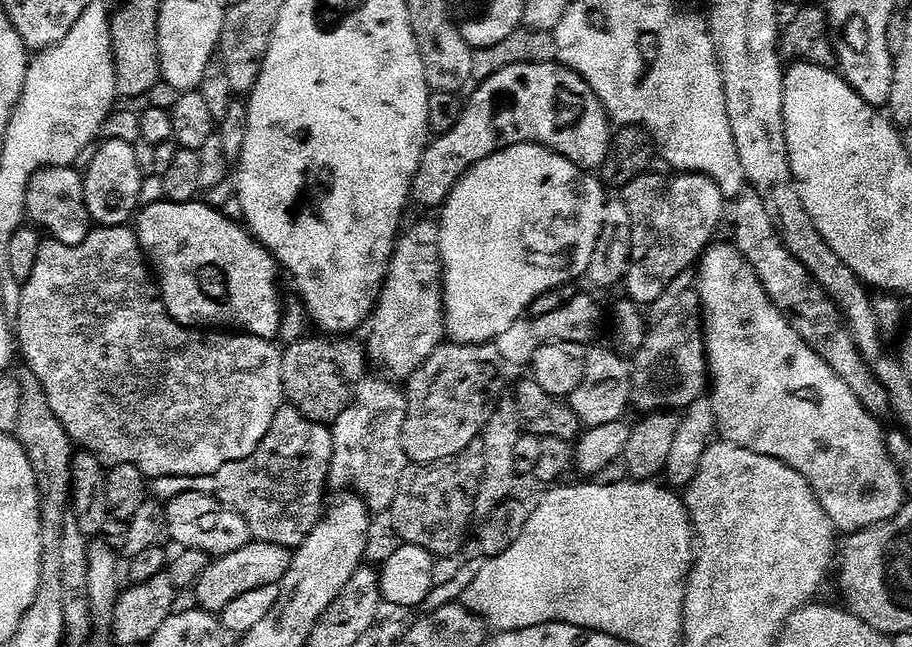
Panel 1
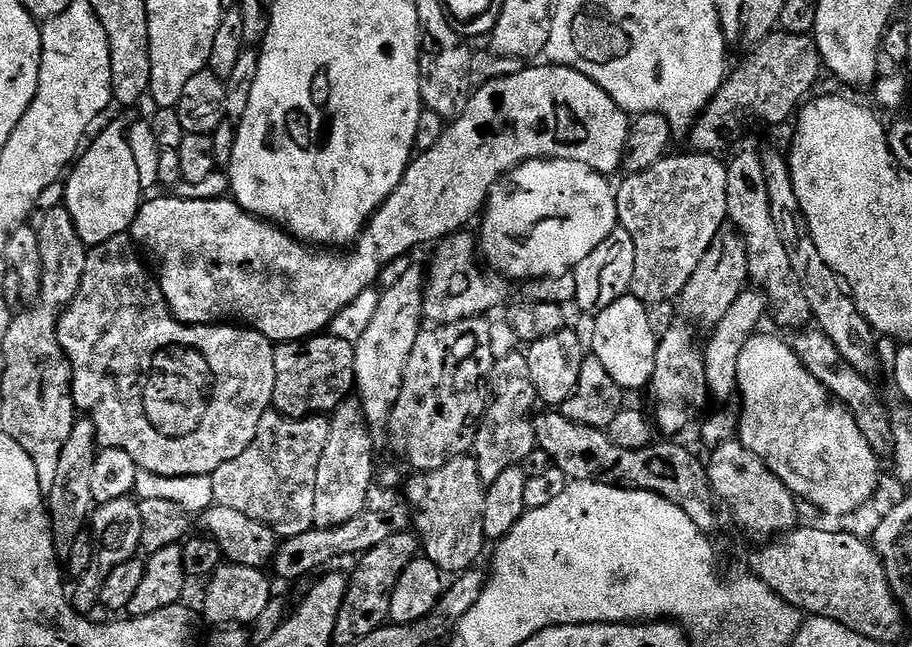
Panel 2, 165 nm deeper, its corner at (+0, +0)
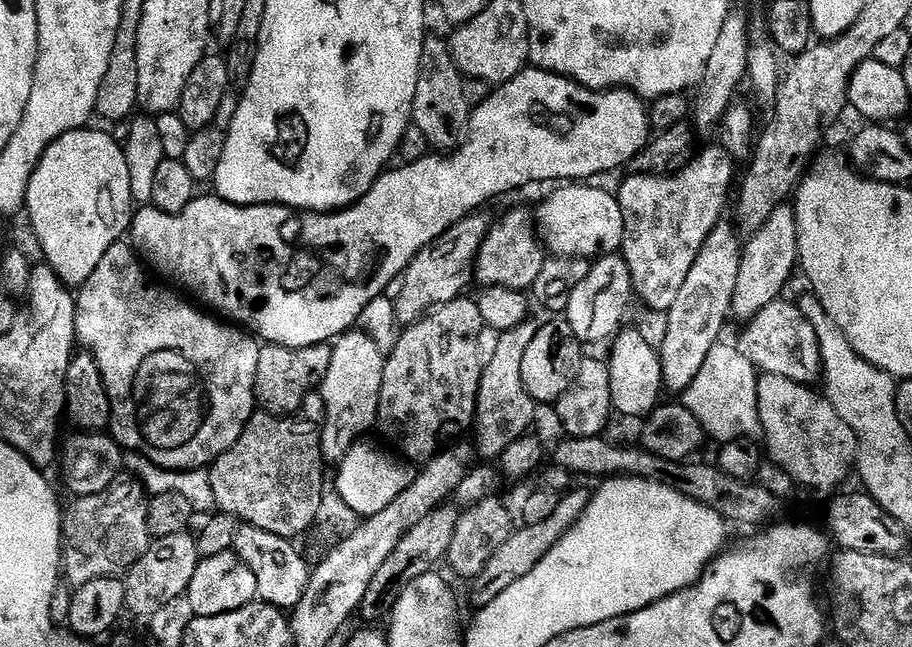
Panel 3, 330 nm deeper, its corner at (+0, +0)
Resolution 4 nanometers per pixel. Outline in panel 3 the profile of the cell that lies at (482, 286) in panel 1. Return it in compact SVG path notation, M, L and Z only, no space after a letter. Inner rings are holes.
M568 182L540 204L538 235L543 247L554 256L599 258L621 251L624 242L622 210L615 195L588 182Z

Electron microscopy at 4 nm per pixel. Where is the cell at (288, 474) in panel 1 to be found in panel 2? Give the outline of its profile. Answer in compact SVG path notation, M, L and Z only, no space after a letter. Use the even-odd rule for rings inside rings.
M275 410L262 414L254 442L250 442L250 446L246 446L238 458L218 466L218 470L212 472L215 503L226 506L226 510L238 510L238 514L246 514L246 518L262 522L280 538L312 530L316 522L314 490L318 482L318 462L322 458L322 450L326 450L326 438L330 438L330 420L327 415L293 418Z

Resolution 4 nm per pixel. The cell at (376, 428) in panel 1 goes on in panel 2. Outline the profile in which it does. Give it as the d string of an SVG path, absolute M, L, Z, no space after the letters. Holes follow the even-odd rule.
M423 267L421 268L408 268L384 293L380 296L380 301L376 304L376 309L372 312L372 317L368 320L368 325L360 332L360 337L355 337L354 347L356 353L354 354L354 374L356 375L356 386L354 389L355 395L358 397L358 403L361 410L364 412L364 419L369 425L380 426L387 425L390 414L394 410L394 402L398 402L398 394L402 394L402 378L406 370L406 362L410 362L410 350L414 350L414 342L419 338L422 331L422 317L424 315L424 285L426 283L426 272Z

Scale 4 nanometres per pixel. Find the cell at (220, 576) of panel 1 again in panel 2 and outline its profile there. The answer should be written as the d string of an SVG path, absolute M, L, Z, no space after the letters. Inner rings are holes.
M400 502L382 510L365 510L349 522L342 523L334 528L313 528L305 534L285 537L276 548L272 559L277 574L284 580L296 580L322 567L332 558L338 556L360 556L369 552L374 546L384 542L394 534L407 531L412 524L411 509Z

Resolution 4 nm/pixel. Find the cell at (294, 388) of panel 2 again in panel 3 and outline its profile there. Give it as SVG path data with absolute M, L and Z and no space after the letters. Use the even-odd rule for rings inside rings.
M265 343L258 354L257 405L270 416L288 418L299 413L304 407L305 398L313 395L324 381L331 357L332 349L328 344L287 348L281 344Z

